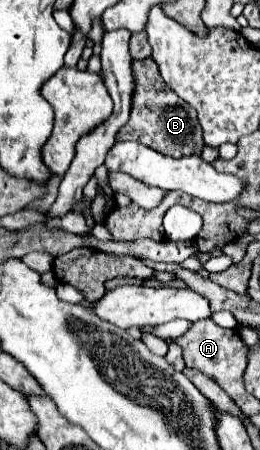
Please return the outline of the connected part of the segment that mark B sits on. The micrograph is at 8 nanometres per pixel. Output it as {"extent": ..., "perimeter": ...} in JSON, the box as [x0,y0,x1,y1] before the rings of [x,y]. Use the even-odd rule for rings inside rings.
{"extent":[116,59,204,157],"perimeter":[[[154,59],[132,61],[134,73],[134,95],[132,95],[132,111],[126,125],[118,131],[116,141],[138,141],[156,149],[162,155],[170,157],[184,157],[184,155],[200,155],[204,141],[202,129],[196,119],[196,111],[182,101],[160,77],[158,65]]]}

